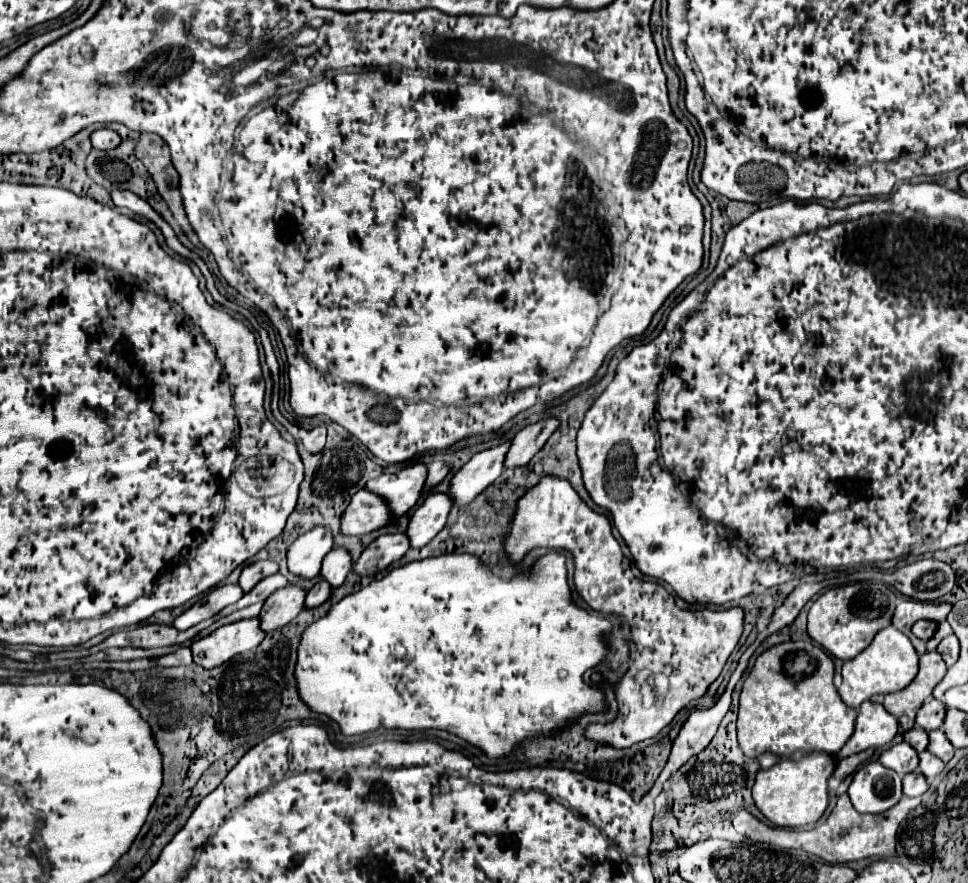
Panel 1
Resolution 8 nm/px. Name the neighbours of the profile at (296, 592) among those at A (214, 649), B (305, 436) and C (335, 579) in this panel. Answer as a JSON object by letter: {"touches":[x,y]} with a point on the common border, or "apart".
{"A":{"touches":[260,625]},"B":"apart","C":"apart"}

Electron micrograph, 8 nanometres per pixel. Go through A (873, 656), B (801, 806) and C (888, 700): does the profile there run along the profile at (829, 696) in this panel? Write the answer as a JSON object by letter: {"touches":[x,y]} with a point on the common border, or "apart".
{"A":{"touches":[844,701]},"B":{"touches":[825,752]},"C":"apart"}

